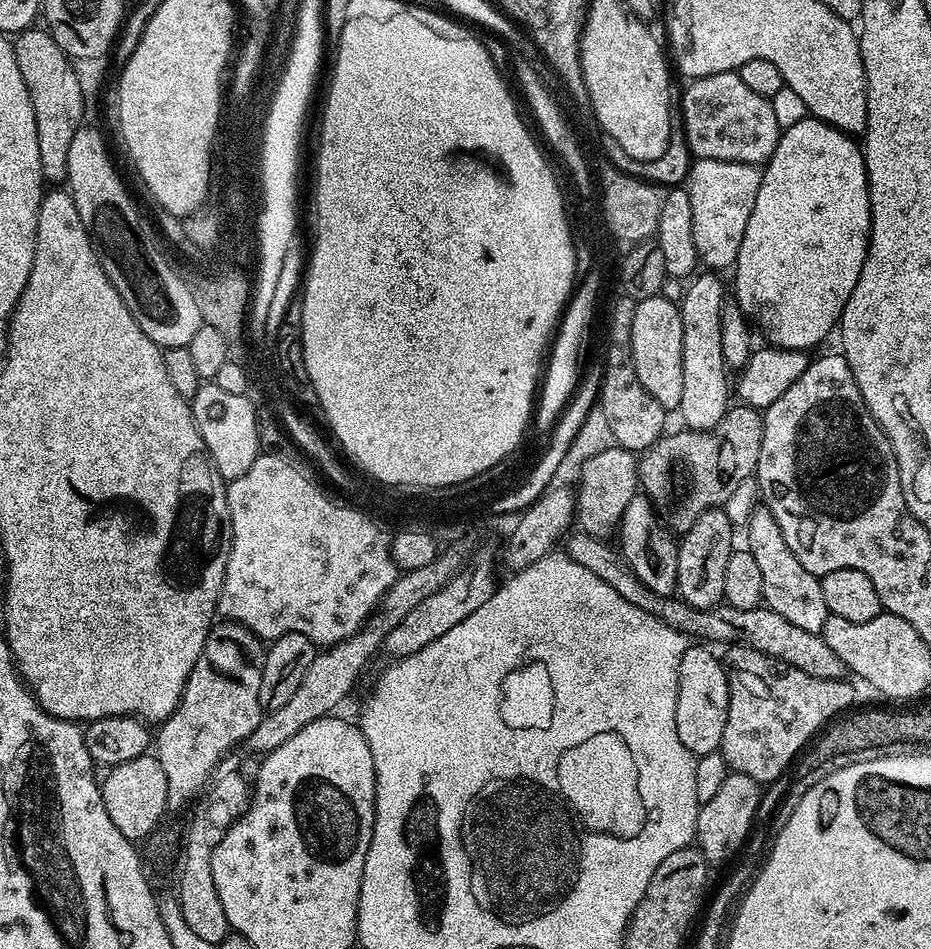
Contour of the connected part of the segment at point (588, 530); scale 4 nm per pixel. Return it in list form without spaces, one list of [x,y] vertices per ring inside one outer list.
[[[611,446],[596,452],[580,468],[580,481],[574,484],[576,497],[575,523],[579,531],[599,540],[608,540],[619,529],[620,519],[630,506],[630,498],[638,495],[638,460],[625,448]]]

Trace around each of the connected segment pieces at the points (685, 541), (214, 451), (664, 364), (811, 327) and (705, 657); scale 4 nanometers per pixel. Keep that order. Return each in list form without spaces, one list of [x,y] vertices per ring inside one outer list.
[[[723,507],[706,510],[678,540],[676,591],[679,599],[695,608],[715,608],[724,600],[726,562],[730,562],[730,554],[734,551],[732,520],[724,511]]]
[[[204,382],[190,403],[198,434],[220,477],[226,482],[242,478],[242,474],[246,474],[246,470],[250,470],[250,466],[254,466],[256,459],[262,455],[258,442],[256,410],[251,401],[242,394],[229,394],[221,390],[215,382]]]
[[[651,296],[636,301],[634,318],[630,322],[630,350],[634,362],[634,374],[638,374],[638,382],[642,382],[642,390],[658,402],[665,410],[679,409],[682,402],[682,314],[680,305],[670,302],[665,296]]]
[[[807,118],[800,122],[790,126],[789,128],[783,129],[780,133],[780,141],[778,146],[774,150],[774,154],[769,158],[768,163],[763,165],[762,171],[764,177],[762,178],[762,186],[758,186],[758,198],[754,198],[754,214],[750,214],[750,222],[746,222],[746,234],[742,234],[742,250],[738,250],[738,269],[740,268],[740,293],[734,296],[734,302],[744,312],[744,315],[748,317],[749,321],[765,336],[767,343],[774,348],[789,348],[790,350],[798,350],[803,352],[805,350],[812,350],[815,344],[820,344],[828,335],[833,335],[834,329],[839,325],[840,315],[842,310],[846,306],[846,302],[850,298],[850,294],[854,294],[854,286],[858,286],[858,274],[862,274],[862,266],[866,262],[866,254],[868,253],[868,236],[872,232],[872,211],[870,210],[870,198],[868,197],[868,175],[866,174],[866,166],[864,165],[864,153],[861,145],[856,144],[851,135],[847,132],[843,132],[842,129],[836,128],[832,124],[827,124],[821,120],[815,118]]]
[[[689,646],[678,666],[678,738],[695,756],[705,756],[719,749],[728,713],[728,674],[725,665],[708,646]]]

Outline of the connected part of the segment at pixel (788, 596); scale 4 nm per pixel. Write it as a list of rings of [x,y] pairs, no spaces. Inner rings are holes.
[[[757,506],[748,520],[748,544],[746,550],[754,554],[754,562],[762,574],[763,603],[774,614],[782,614],[782,618],[794,622],[801,630],[823,633],[824,623],[829,616],[826,598],[822,594],[820,577],[810,574],[798,558],[794,558],[794,550],[786,546],[786,538],[782,538],[782,530],[778,530],[778,522],[774,522],[774,514],[763,506]]]

